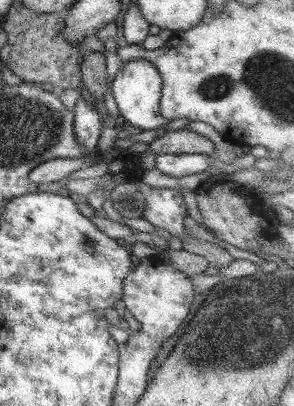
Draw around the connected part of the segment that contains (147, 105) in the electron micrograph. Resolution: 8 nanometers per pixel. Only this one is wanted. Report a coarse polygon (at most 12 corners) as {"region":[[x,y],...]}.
{"region":[[147,60],[123,62],[110,87],[119,115],[147,131],[158,110],[161,76]]}

